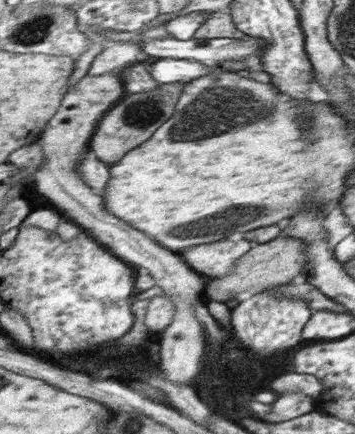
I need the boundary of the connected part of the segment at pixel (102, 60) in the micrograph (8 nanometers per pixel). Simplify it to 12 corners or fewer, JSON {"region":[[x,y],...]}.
{"region":[[113,42],[94,62],[90,77],[137,62],[142,42]]}

